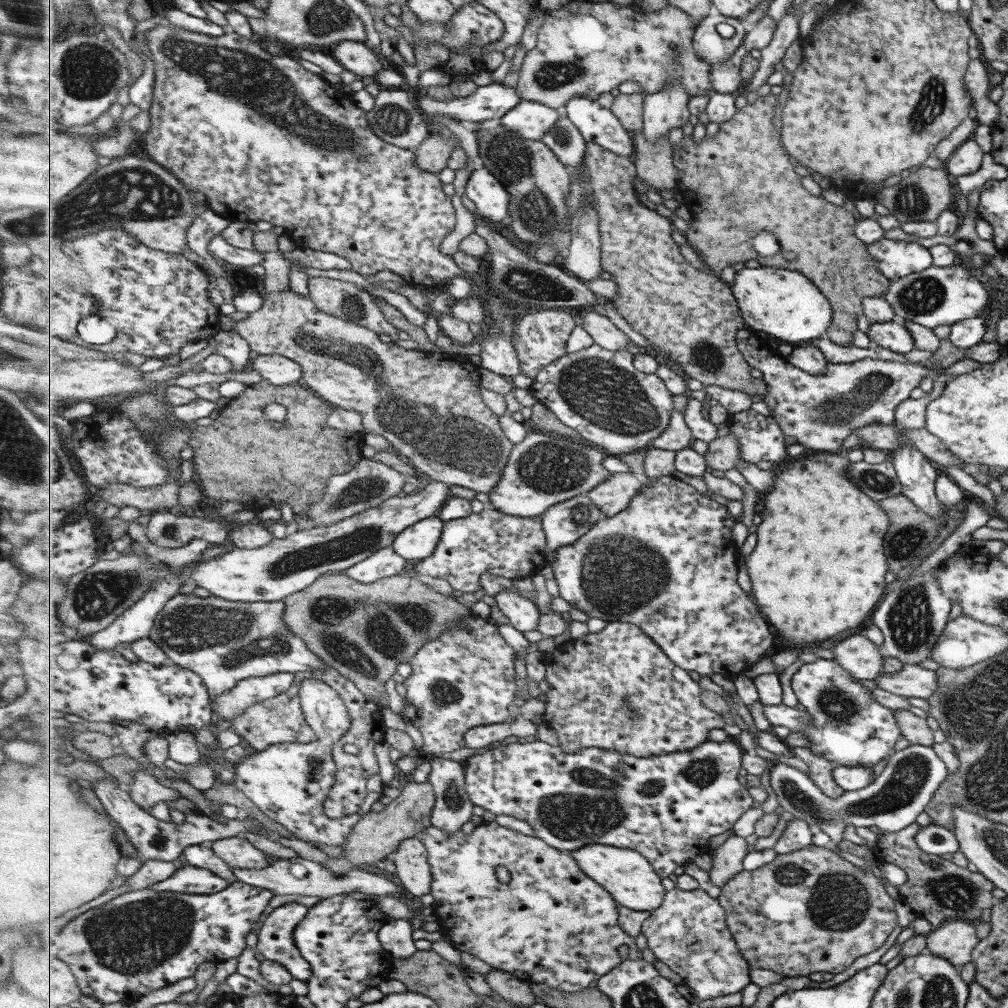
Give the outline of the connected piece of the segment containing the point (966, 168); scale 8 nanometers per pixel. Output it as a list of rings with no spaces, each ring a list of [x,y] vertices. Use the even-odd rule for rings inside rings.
[[[966,139],[959,146],[955,147],[942,167],[951,176],[963,176],[971,174],[979,168],[982,161],[983,151],[973,141]]]

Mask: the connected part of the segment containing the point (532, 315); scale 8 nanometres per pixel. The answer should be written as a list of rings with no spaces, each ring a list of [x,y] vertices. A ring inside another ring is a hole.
[[[562,309],[525,310],[516,324],[515,346],[522,364],[522,374],[535,379],[548,365],[568,353],[567,345],[574,328],[573,313]]]

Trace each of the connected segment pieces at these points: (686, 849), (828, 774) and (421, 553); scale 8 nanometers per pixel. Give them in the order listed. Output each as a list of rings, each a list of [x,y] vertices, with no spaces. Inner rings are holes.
[[[727,738],[722,742],[708,740],[706,743],[700,744],[697,748],[692,748],[688,751],[670,752],[660,754],[659,756],[653,755],[652,757],[638,757],[633,753],[622,753],[597,747],[589,747],[582,749],[577,754],[571,754],[565,752],[560,745],[551,746],[551,744],[539,740],[523,744],[516,742],[485,751],[464,762],[466,767],[466,789],[470,799],[477,806],[482,807],[484,810],[489,810],[489,812],[497,816],[505,814],[505,816],[513,816],[525,821],[533,828],[535,836],[542,838],[544,841],[547,841],[547,844],[555,848],[573,852],[590,844],[608,844],[619,848],[635,849],[643,853],[647,857],[647,860],[650,860],[650,863],[654,865],[655,872],[658,872],[662,878],[667,878],[679,866],[682,867],[692,862],[691,859],[695,858],[695,856],[708,853],[710,850],[710,840],[728,830],[733,830],[735,823],[742,818],[743,814],[753,808],[755,802],[751,798],[749,790],[739,782],[741,767],[743,768],[742,760],[744,754],[745,751],[739,743],[732,738]]]
[[[807,747],[793,748],[794,756],[799,757],[807,765],[807,776],[814,785],[819,787],[823,794],[831,798],[842,795],[843,788],[833,779],[834,764],[825,757],[817,756]]]
[[[434,516],[421,520],[399,534],[392,545],[410,566],[420,563],[435,552],[445,524],[441,518]]]

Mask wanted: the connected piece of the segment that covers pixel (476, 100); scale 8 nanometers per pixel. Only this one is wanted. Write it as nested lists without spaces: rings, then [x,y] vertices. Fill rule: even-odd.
[[[489,83],[488,85],[478,87],[474,93],[471,93],[466,97],[455,97],[455,100],[451,102],[439,102],[435,100],[431,95],[425,95],[417,101],[417,104],[421,110],[426,114],[428,119],[433,117],[449,117],[461,121],[465,121],[469,124],[483,121],[490,121],[491,119],[501,120],[507,112],[510,112],[518,106],[523,100],[516,87],[506,86],[503,83]]]

